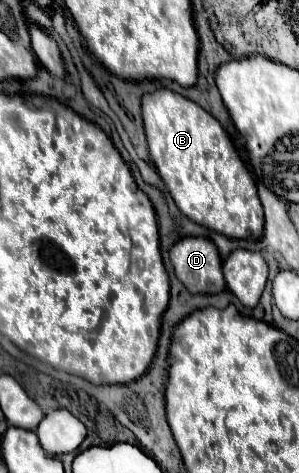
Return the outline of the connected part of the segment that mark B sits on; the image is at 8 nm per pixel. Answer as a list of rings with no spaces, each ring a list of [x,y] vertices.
[[[169,89],[143,95],[141,115],[151,161],[181,213],[229,239],[261,239],[263,207],[255,183],[219,121]]]

